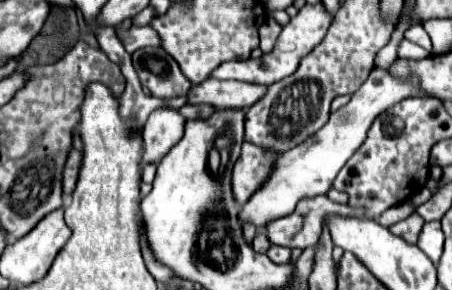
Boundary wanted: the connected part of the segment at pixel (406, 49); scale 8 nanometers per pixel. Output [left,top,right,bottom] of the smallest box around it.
[398,40,426,60]

